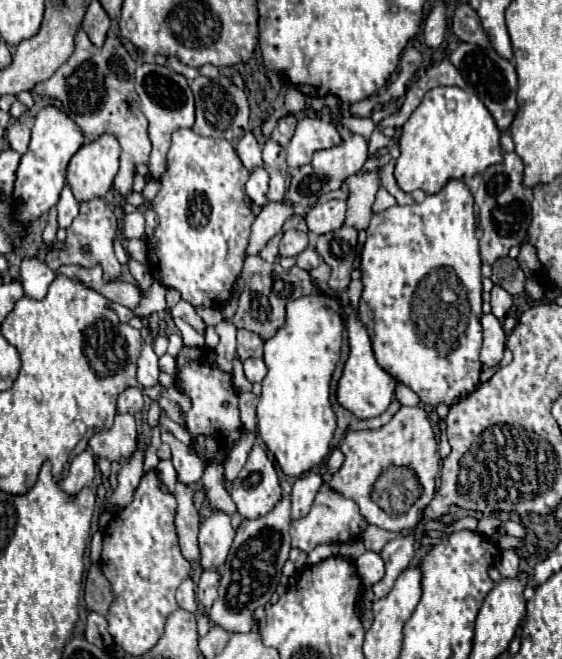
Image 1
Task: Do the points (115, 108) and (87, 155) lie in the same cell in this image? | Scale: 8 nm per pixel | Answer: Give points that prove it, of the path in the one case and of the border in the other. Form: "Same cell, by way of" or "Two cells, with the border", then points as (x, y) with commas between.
Two cells, with the border (85, 141), (94, 142), (94, 140), (98, 140), (104, 134), (111, 134), (120, 143), (121, 158), (119, 159), (118, 173), (114, 178), (113, 189)

